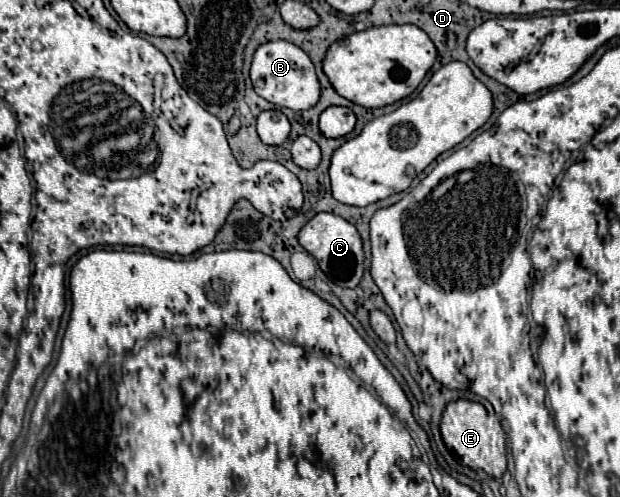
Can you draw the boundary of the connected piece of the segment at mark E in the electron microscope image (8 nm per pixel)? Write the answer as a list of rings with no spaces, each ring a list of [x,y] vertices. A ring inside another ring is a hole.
[[[467,399],[451,401],[443,411],[441,435],[449,451],[453,451],[459,461],[471,469],[483,469],[487,475],[501,479],[507,467],[507,451],[505,451],[505,433],[497,417],[491,417],[481,403],[473,403]]]

